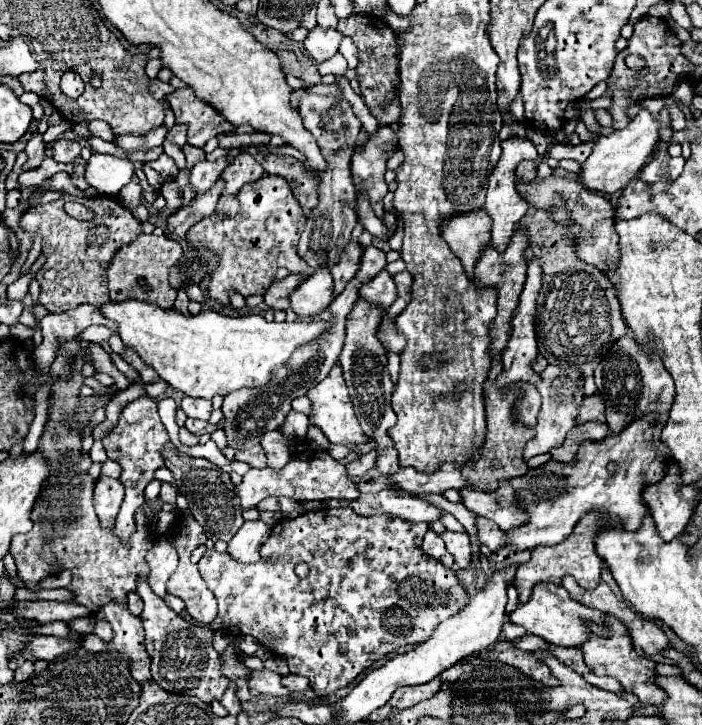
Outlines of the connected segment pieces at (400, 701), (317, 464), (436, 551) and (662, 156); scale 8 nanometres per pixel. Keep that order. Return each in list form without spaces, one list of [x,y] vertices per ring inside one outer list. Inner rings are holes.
[[[429,681],[425,685],[413,685],[413,687],[401,687],[393,693],[389,705],[395,709],[409,709],[429,697],[433,697],[437,691],[441,691],[441,681]]]
[[[327,451],[315,453],[315,459],[301,461],[291,459],[279,473],[265,467],[261,471],[249,471],[243,475],[241,483],[235,487],[235,493],[239,497],[241,509],[255,509],[261,499],[273,495],[273,497],[293,497],[297,501],[323,501],[323,499],[347,499],[353,501],[359,495],[357,485],[349,479],[347,469],[343,463],[335,461]]]
[[[431,529],[425,533],[425,539],[423,539],[423,545],[421,545],[421,549],[427,553],[427,555],[431,555],[431,557],[435,557],[437,561],[441,561],[445,567],[453,567],[453,555],[445,549],[445,543],[441,541],[441,537],[437,535],[437,533],[433,533]]]
[[[659,143],[657,153],[651,157],[651,161],[641,169],[639,179],[645,183],[657,183],[657,181],[673,181],[683,171],[683,157],[669,157],[667,145]]]

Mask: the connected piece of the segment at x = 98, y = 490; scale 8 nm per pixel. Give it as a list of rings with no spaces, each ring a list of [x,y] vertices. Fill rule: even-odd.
[[[99,477],[95,483],[95,511],[103,529],[111,529],[115,525],[115,517],[123,503],[123,485],[111,477]]]

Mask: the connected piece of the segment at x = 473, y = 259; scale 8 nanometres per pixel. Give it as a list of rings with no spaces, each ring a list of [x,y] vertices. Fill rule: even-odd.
[[[485,207],[443,219],[441,235],[453,255],[459,257],[469,279],[473,279],[473,269],[477,265],[477,257],[481,257],[481,249],[491,241],[491,225],[493,221]]]

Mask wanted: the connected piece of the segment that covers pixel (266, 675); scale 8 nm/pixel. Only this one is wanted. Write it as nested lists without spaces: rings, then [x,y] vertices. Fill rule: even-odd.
[[[263,669],[263,671],[253,671],[251,681],[249,681],[249,691],[251,695],[273,695],[273,697],[287,697],[289,691],[281,685],[281,675],[275,671]]]

